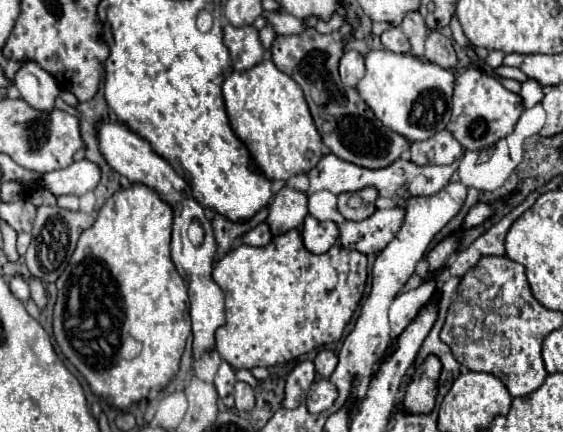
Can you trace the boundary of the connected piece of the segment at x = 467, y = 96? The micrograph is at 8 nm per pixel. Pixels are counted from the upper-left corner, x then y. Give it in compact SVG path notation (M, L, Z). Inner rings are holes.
M466 67L456 77L454 97L452 97L452 119L448 131L460 141L464 149L486 149L498 139L510 135L524 107L520 95L504 89L494 77L488 77L478 67Z

